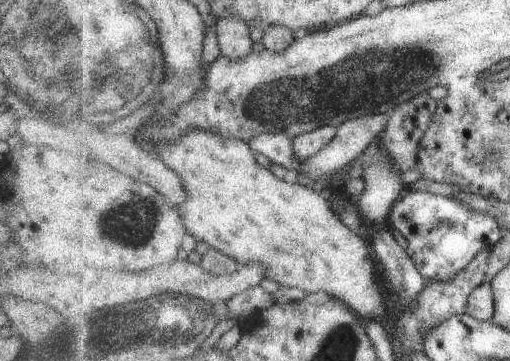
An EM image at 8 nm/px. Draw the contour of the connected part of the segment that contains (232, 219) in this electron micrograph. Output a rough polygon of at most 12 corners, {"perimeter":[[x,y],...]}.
{"perimeter":[[205,129],[155,149],[196,240],[364,320],[371,242],[316,185]]}

